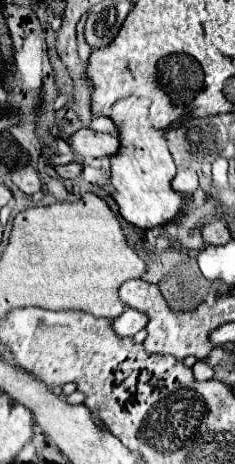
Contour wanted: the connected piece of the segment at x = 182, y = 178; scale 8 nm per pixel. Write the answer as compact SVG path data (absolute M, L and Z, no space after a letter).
M181 170L177 172L175 180L173 180L173 188L185 196L193 194L197 188L199 188L199 182L197 182L197 174L193 170Z

